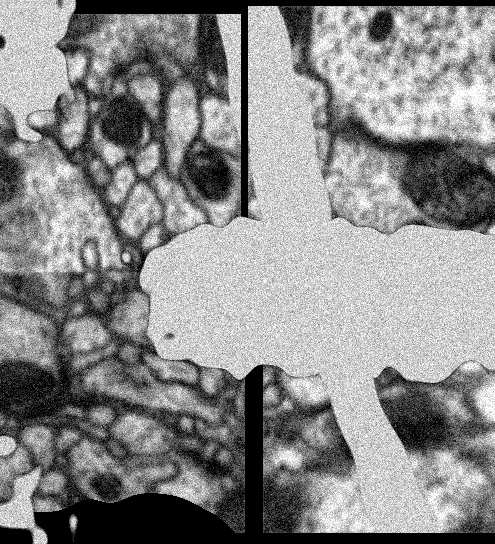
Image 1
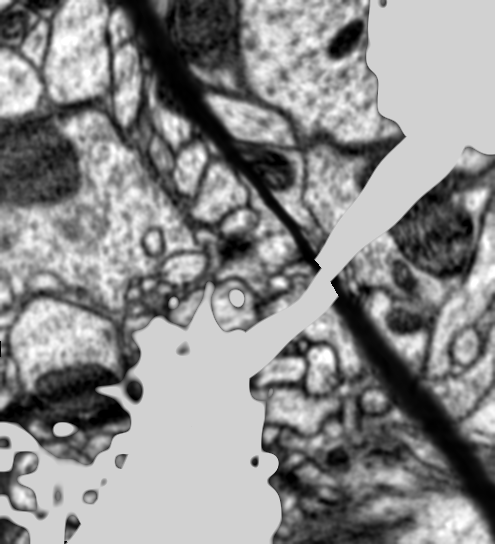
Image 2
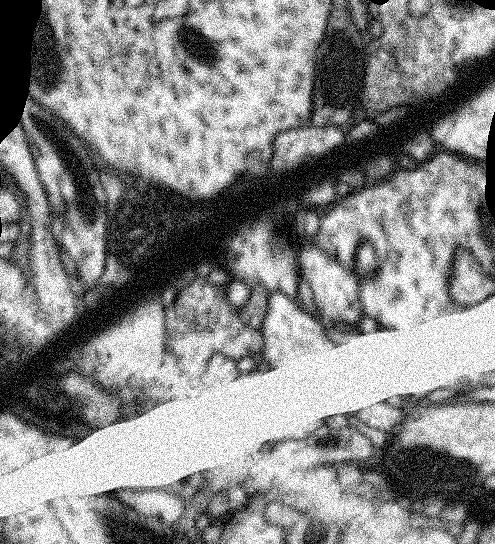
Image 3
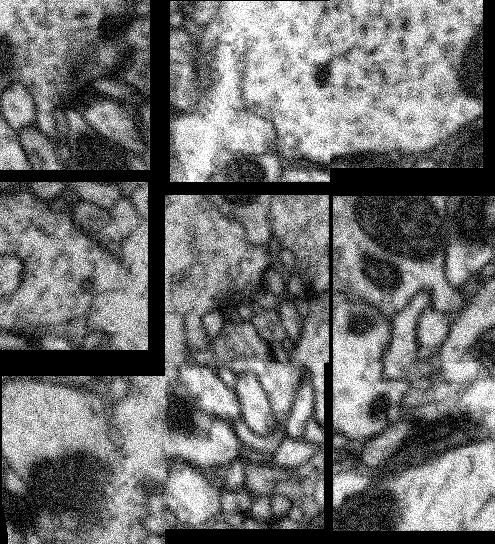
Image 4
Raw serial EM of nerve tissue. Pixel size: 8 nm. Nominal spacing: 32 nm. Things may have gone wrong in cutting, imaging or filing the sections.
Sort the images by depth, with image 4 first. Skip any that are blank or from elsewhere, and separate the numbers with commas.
4, 3, 1, 2

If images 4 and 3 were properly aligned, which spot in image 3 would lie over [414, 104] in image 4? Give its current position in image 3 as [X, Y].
[107, 102]

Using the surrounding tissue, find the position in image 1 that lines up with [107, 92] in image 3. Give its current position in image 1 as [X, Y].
[460, 90]

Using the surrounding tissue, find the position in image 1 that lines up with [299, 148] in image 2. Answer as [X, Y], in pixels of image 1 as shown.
[330, 128]

